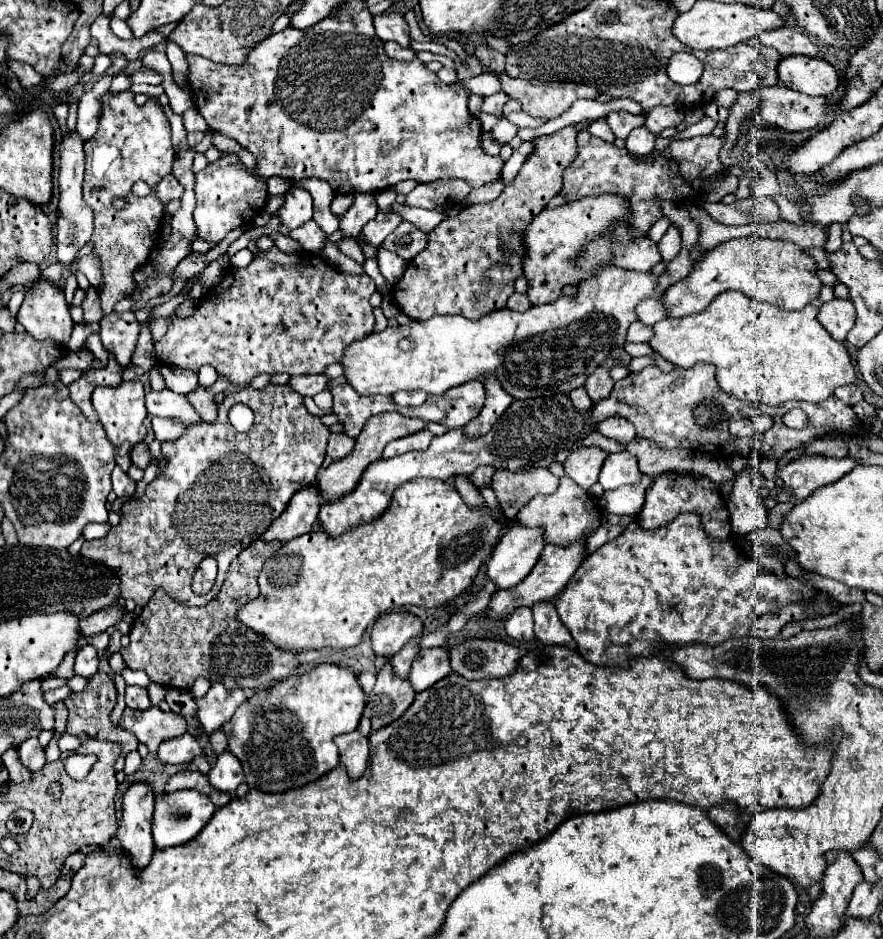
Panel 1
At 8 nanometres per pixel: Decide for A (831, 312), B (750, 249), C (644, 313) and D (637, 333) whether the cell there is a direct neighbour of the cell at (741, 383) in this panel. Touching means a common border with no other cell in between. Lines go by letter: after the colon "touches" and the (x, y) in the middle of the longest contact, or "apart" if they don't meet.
A: touches (826, 329)
B: touches (744, 294)
C: touches (660, 320)
D: touches (651, 334)

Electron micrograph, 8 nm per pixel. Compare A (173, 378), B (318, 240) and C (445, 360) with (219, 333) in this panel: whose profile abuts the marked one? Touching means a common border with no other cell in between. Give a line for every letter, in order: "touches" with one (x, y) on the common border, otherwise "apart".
A: touches (177, 366)
B: touches (312, 252)
C: touches (358, 339)

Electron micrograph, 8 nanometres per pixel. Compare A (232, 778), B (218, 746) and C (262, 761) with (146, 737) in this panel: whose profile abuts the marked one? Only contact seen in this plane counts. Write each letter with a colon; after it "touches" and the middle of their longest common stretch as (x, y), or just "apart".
A: apart
B: apart
C: apart

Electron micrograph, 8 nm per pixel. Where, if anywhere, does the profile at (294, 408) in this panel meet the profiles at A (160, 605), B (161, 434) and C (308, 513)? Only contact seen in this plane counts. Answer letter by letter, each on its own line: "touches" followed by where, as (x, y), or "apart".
A: touches (213, 596)
B: touches (175, 438)
C: touches (286, 507)

